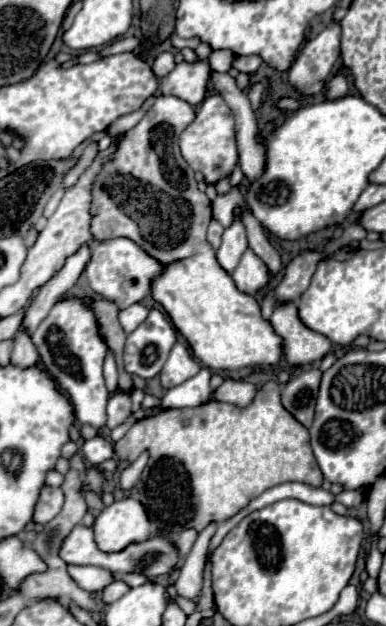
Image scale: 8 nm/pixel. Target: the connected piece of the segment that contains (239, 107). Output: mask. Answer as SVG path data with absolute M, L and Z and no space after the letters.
M210 70L210 84L218 90L218 94L226 100L232 108L236 118L236 140L238 140L238 154L240 166L246 178L252 182L264 170L264 144L258 142L258 122L250 108L246 94L236 86L236 80L228 72Z

